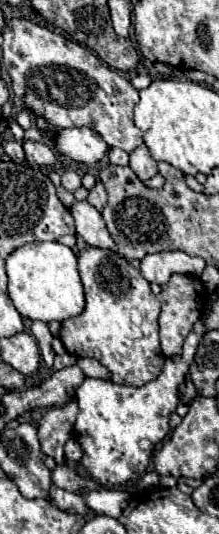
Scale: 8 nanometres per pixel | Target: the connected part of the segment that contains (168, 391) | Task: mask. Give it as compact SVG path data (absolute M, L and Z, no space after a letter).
M166 358L160 376L140 388L114 384L110 380L86 378L76 390L80 412L74 424L74 438L84 450L80 464L90 472L92 480L86 480L66 464L60 464L52 472L52 482L68 492L80 492L82 488L94 490L100 488L100 484L116 488L128 482L136 482L146 472L146 466L152 460L154 446L162 442L170 432L168 420L180 404L178 386L184 384L186 374L188 366L184 362L176 364L172 358Z

